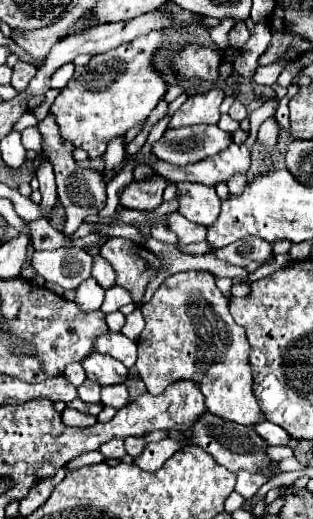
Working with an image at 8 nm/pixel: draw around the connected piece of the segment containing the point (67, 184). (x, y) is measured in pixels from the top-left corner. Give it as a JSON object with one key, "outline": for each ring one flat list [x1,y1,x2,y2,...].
{"outline":[[47,115,41,123,39,123,39,131,43,135,43,151,45,155,51,159,53,169,55,169,55,179,57,179,57,195,59,195,59,203,65,209,65,235,71,235,77,231,77,227,85,221,85,217,89,215,97,215,105,203,107,203,107,193,105,193,105,183,103,177,97,171,89,171,89,169,81,169,75,159,73,159,73,145,63,141,59,135,59,127,55,125,55,119,51,115]]}

